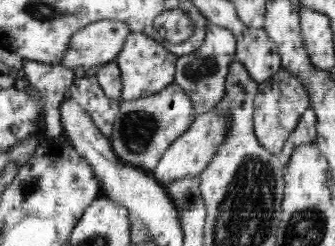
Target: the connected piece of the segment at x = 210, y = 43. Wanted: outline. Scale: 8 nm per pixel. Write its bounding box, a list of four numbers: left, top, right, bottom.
[173,21,237,114]

